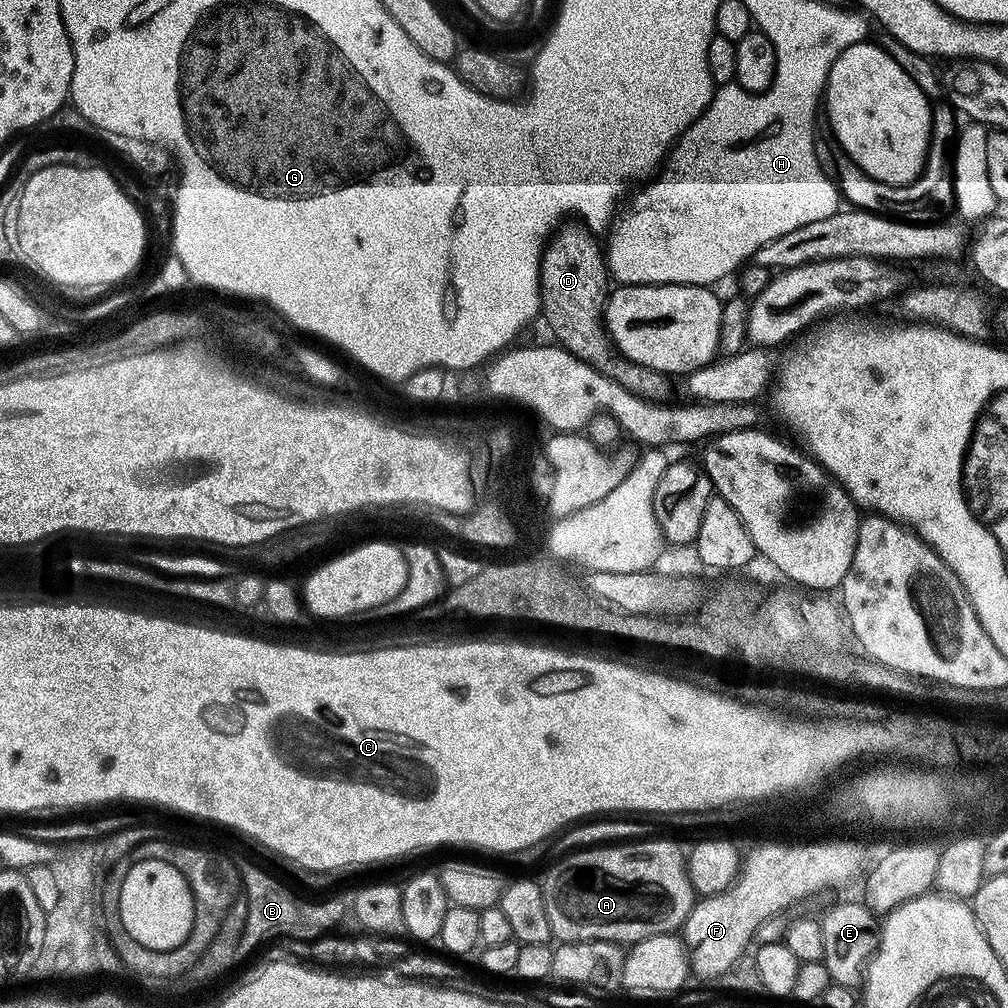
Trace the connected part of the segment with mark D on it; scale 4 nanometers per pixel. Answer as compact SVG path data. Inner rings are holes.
M576 224L561 227L547 241L540 257L538 293L542 316L544 314L548 319L559 346L572 352L577 360L586 361L601 376L618 382L618 386L625 388L631 396L653 402L667 401L669 377L665 373L635 364L616 351L603 321L606 293L610 288L606 256L601 245L600 248L596 245L597 237L588 228Z

